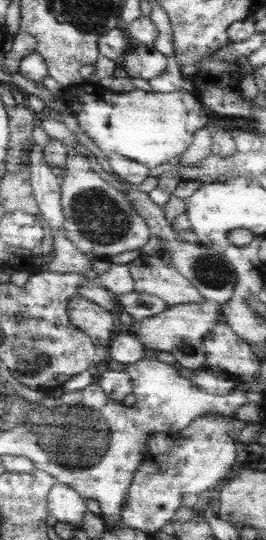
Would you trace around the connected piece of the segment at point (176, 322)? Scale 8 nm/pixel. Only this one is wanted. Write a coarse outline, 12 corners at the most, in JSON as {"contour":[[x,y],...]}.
{"contour":[[220,305],[169,306],[133,321],[145,348],[170,353],[181,367],[204,365],[203,339]]}

